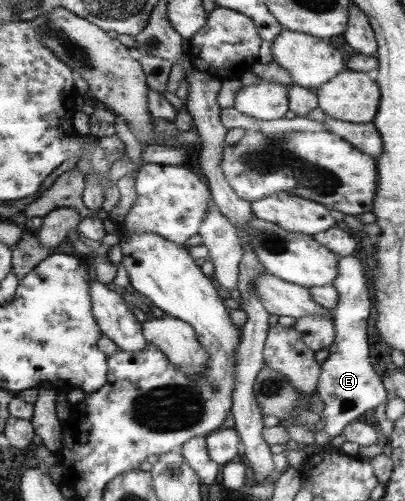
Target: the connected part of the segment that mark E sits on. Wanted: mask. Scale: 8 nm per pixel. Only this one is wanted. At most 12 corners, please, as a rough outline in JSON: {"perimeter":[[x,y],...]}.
{"perimeter":[[354,254],[339,258],[335,338],[318,389],[315,444],[386,403],[371,366],[371,293]]}

